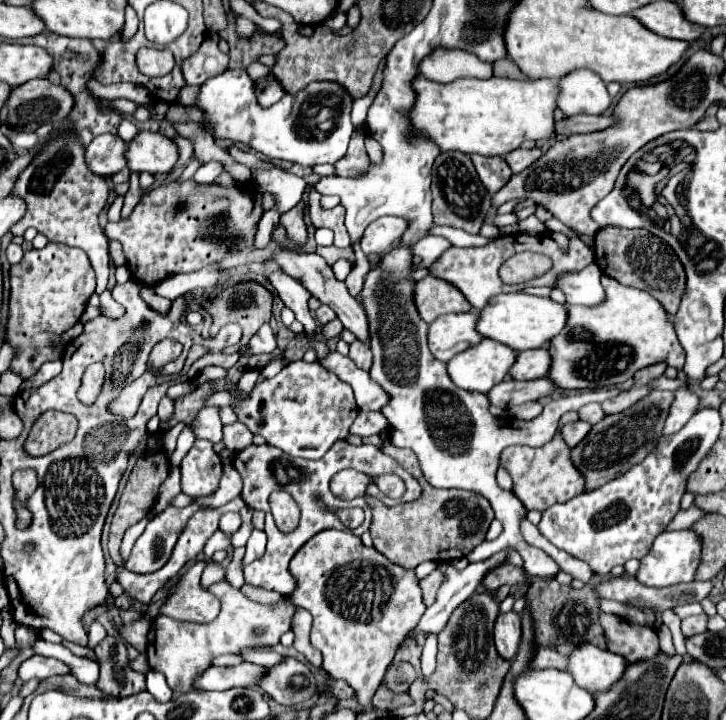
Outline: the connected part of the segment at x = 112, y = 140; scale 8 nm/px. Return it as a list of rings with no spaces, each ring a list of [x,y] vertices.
[[[105,133],[95,137],[91,145],[87,145],[85,161],[93,173],[111,177],[125,167],[125,153],[127,143],[119,135]]]

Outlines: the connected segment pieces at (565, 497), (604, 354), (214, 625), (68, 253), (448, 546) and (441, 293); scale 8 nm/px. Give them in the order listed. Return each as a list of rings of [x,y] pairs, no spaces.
[[[557,429],[555,437],[539,447],[507,447],[501,453],[501,467],[507,469],[507,473],[513,479],[513,493],[515,497],[519,497],[519,501],[525,505],[527,511],[537,509],[537,511],[545,511],[555,503],[563,503],[569,501],[571,497],[577,497],[579,493],[585,493],[585,477],[583,473],[579,473],[579,469],[575,469],[573,461],[571,461],[571,447],[563,441],[561,429]]]
[[[603,275],[601,283],[607,293],[607,301],[597,307],[579,307],[579,305],[567,305],[567,325],[565,329],[551,339],[549,349],[551,349],[551,371],[549,379],[553,379],[561,389],[599,389],[599,387],[617,387],[621,383],[627,383],[633,379],[633,375],[639,369],[645,369],[647,365],[655,363],[667,363],[669,367],[683,369],[685,365],[685,353],[683,347],[677,341],[673,321],[669,319],[669,313],[651,297],[647,291],[633,289],[633,287],[623,287],[615,279]]]
[[[227,581],[215,583],[207,591],[221,601],[221,611],[211,623],[179,623],[171,617],[157,617],[149,629],[149,665],[151,669],[161,671],[167,677],[167,683],[175,693],[191,691],[191,681],[195,681],[195,677],[199,677],[203,669],[211,667],[211,661],[215,657],[241,653],[249,647],[275,647],[279,645],[279,637],[291,627],[291,615],[295,611],[295,605],[289,597],[283,597],[275,605],[259,605],[249,601],[239,589],[235,589]]]
[[[47,243],[43,249],[31,249],[23,255],[19,265],[11,271],[11,299],[7,341],[19,349],[11,369],[29,379],[37,369],[51,359],[61,357],[61,349],[51,349],[51,341],[59,341],[59,335],[75,325],[87,307],[89,297],[95,293],[95,271],[81,249]]]
[[[387,445],[383,451],[421,483],[423,497],[413,503],[401,503],[393,507],[387,507],[378,499],[368,497],[367,502],[372,509],[369,533],[373,537],[375,549],[391,563],[403,565],[403,569],[415,569],[419,563],[429,559],[449,561],[467,557],[467,553],[471,553],[471,549],[475,549],[475,545],[485,539],[485,533],[493,521],[491,503],[471,491],[431,487],[419,469],[415,453],[409,449],[395,449],[393,445]]]
[[[431,275],[415,285],[415,303],[427,323],[445,313],[465,313],[473,309],[463,293],[455,289],[455,285]]]

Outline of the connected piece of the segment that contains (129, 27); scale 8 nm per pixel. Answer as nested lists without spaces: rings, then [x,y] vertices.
[[[131,5],[125,7],[125,15],[127,15],[127,21],[125,21],[125,27],[123,27],[123,33],[121,33],[121,39],[129,41],[135,33],[137,33],[137,25],[139,25],[139,19],[137,19],[137,13],[131,9]]]

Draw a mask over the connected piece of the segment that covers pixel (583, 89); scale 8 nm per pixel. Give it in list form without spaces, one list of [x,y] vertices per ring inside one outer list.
[[[579,69],[559,79],[559,109],[565,115],[603,115],[611,107],[611,95],[595,73]]]

